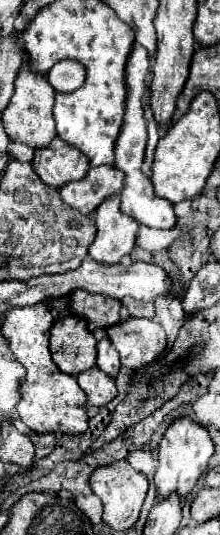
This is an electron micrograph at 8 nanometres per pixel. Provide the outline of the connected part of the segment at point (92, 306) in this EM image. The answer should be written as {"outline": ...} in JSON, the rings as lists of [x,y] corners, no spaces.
{"outline":[[[77,289],[77,291],[71,293],[69,307],[79,317],[85,317],[91,331],[107,329],[107,327],[115,325],[121,319],[119,317],[119,309],[121,309],[119,299],[87,293],[83,289]]]}

